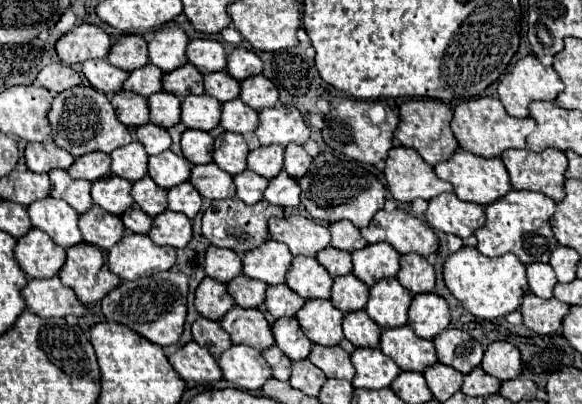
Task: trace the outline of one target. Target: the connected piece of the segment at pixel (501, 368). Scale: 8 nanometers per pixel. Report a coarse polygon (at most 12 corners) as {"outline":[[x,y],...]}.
{"outline":[[492,342],[482,370],[498,380],[522,374],[520,350]]}

